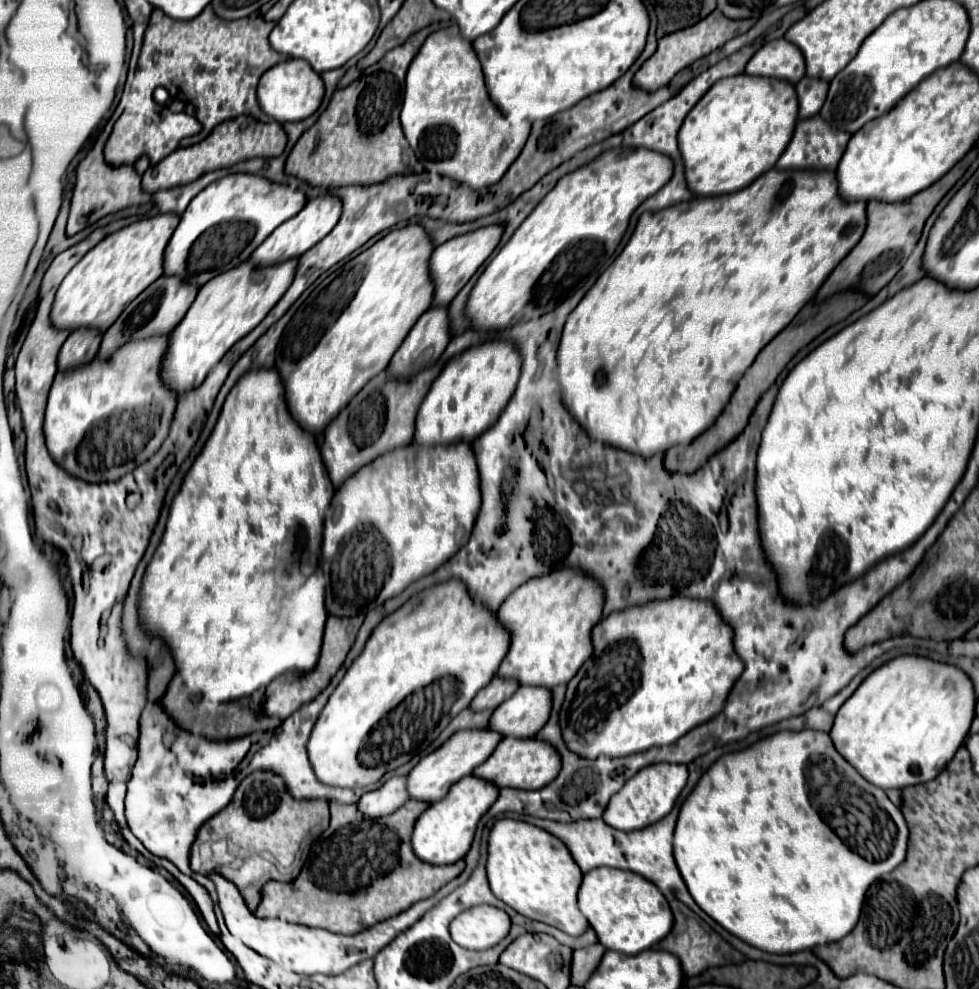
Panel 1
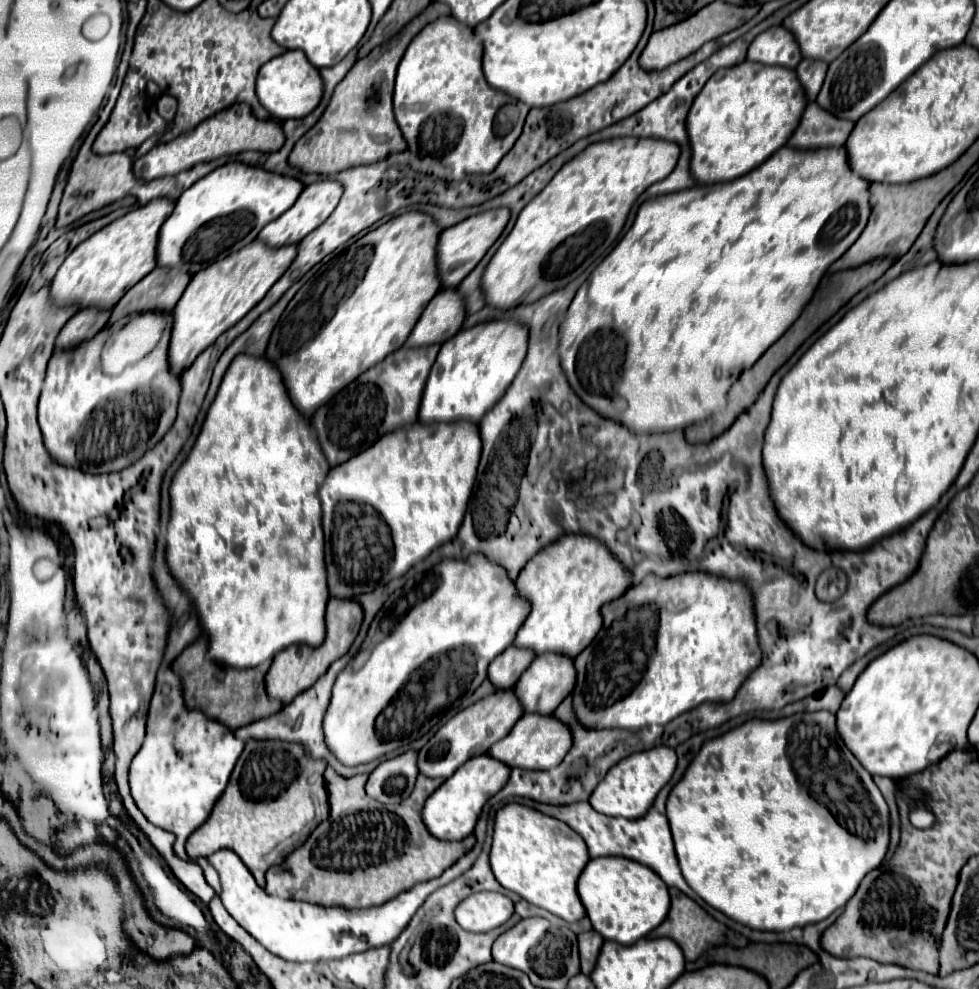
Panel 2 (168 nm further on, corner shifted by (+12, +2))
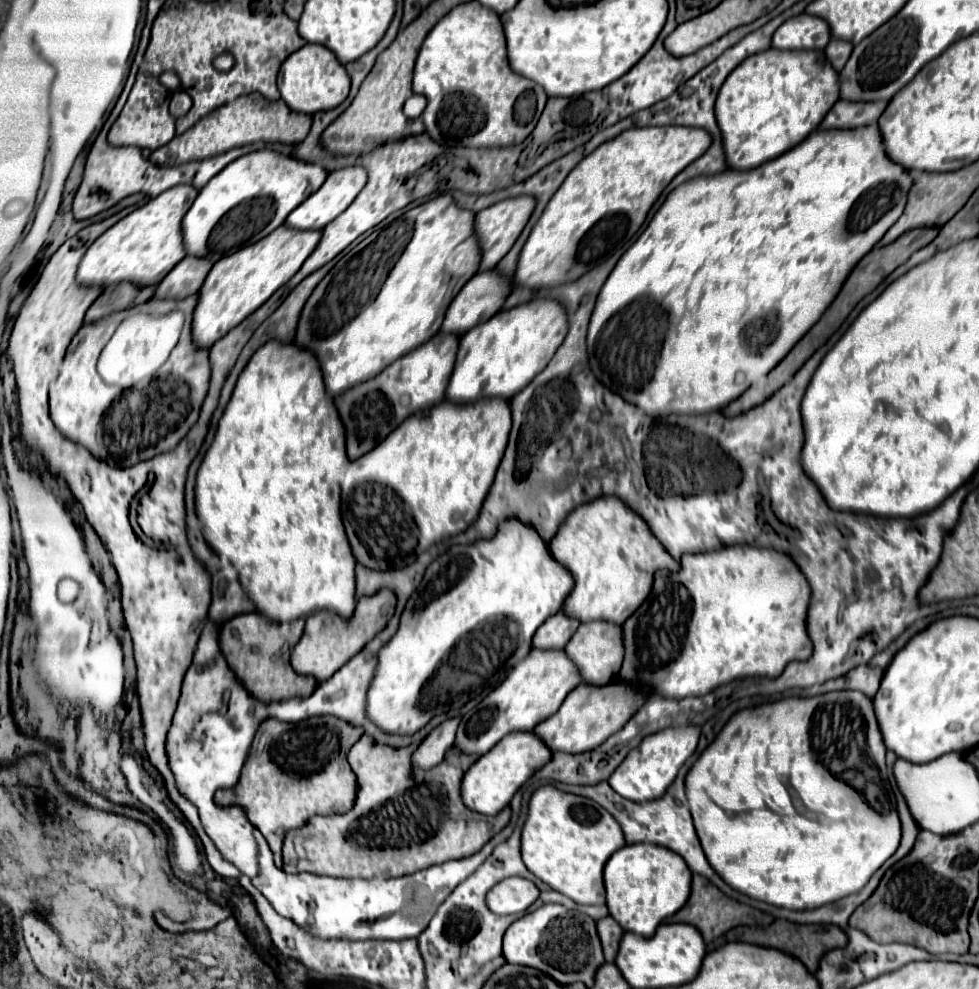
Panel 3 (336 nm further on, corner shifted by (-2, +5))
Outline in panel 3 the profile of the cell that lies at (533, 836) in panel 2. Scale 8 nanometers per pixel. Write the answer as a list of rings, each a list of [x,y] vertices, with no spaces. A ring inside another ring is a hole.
[[[544,785],[532,795],[530,811],[522,829],[522,859],[536,877],[576,903],[606,903],[602,871],[610,855],[624,845],[622,827],[614,821],[614,815],[606,813],[606,809],[592,799],[564,793],[554,785]]]

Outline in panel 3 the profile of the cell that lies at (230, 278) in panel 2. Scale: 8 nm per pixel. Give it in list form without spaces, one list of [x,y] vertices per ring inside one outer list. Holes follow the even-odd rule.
[[[280,225],[262,241],[248,245],[246,249],[240,249],[228,257],[222,257],[210,269],[200,289],[200,299],[192,323],[192,337],[196,347],[212,347],[216,339],[222,339],[230,329],[234,329],[264,301],[268,301],[276,289],[280,289],[296,275],[296,271],[320,243],[320,237],[320,231],[300,231],[290,229],[288,225]]]

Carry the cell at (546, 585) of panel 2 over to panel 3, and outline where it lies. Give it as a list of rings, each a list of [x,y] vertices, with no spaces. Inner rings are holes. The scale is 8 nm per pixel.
[[[596,497],[594,501],[580,505],[570,513],[570,517],[560,525],[556,537],[550,541],[550,551],[552,555],[574,575],[574,589],[564,601],[564,609],[568,615],[580,619],[582,623],[604,619],[604,621],[614,621],[622,623],[642,601],[650,595],[652,583],[654,583],[654,573],[662,567],[668,569],[678,569],[678,561],[662,547],[662,541],[650,533],[650,527],[634,509],[626,509],[626,503],[620,497]]]

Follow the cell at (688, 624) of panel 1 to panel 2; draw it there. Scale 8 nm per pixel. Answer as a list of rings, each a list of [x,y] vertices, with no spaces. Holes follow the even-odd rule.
[[[694,572],[694,574],[684,574],[684,576],[672,576],[672,578],[656,578],[656,576],[648,576],[642,586],[638,588],[628,588],[618,600],[612,600],[610,604],[606,604],[602,608],[602,628],[598,632],[598,636],[594,638],[594,642],[584,648],[584,652],[580,652],[574,658],[574,666],[576,666],[576,676],[578,682],[574,684],[572,690],[572,710],[578,718],[578,722],[590,730],[628,730],[628,732],[638,732],[650,724],[668,724],[672,722],[676,716],[704,704],[704,702],[730,702],[736,694],[736,690],[740,688],[740,684],[744,682],[744,678],[748,676],[748,672],[752,668],[756,668],[760,664],[760,648],[756,646],[756,624],[754,624],[754,614],[752,614],[752,598],[748,594],[748,588],[742,582],[730,582],[730,580],[722,580],[718,576],[712,574],[704,574],[704,572]]]

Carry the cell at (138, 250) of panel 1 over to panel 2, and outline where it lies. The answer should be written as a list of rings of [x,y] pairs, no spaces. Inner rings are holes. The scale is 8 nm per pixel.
[[[156,198],[146,206],[140,206],[112,224],[98,230],[94,236],[76,246],[64,264],[58,268],[50,292],[52,304],[64,308],[64,304],[78,304],[78,308],[110,310],[116,302],[146,274],[156,268],[156,244],[158,230],[172,214],[174,202],[168,198]]]

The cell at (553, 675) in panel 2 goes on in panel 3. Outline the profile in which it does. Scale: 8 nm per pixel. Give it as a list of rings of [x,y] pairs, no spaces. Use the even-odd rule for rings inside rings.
[[[594,621],[594,625],[580,625],[574,637],[568,641],[566,651],[578,663],[584,683],[604,685],[612,681],[622,667],[622,625],[610,625],[608,621]]]

